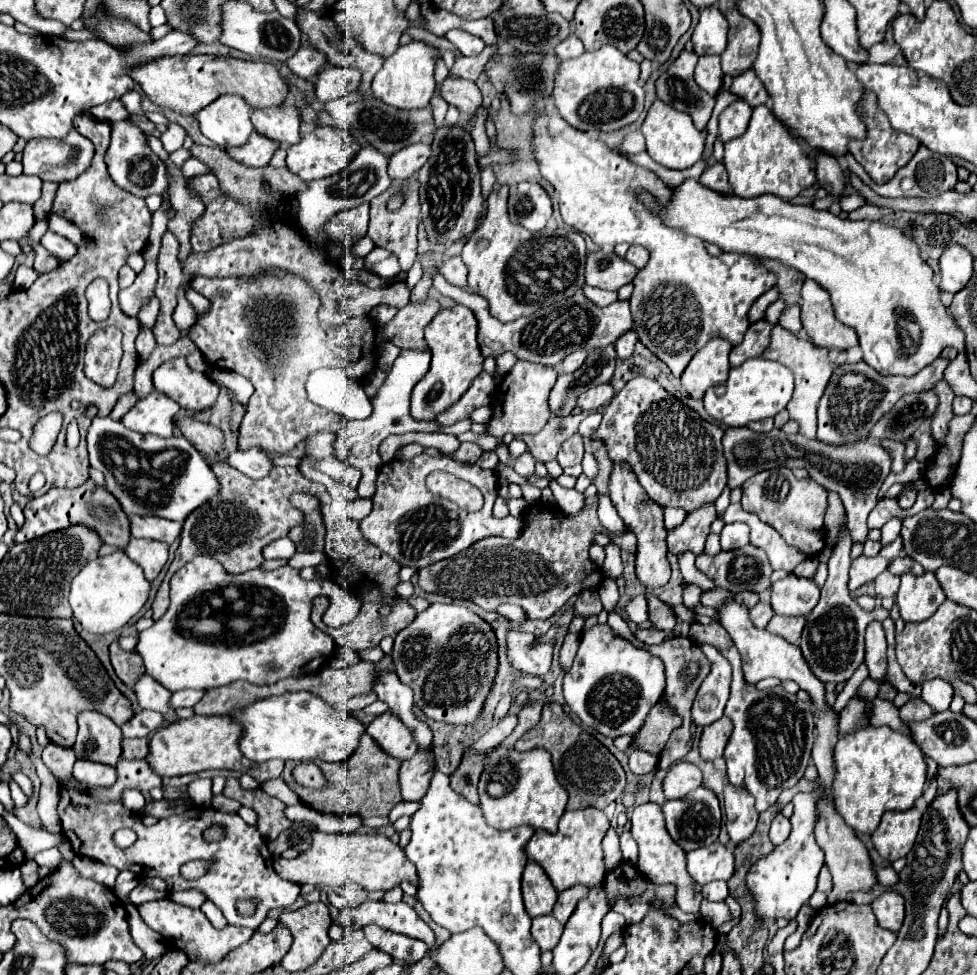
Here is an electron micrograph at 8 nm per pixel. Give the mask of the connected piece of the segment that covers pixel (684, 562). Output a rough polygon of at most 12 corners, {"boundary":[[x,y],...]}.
{"boundary":[[692,552],[678,556],[683,579],[702,592],[714,590],[714,582],[694,566]]}

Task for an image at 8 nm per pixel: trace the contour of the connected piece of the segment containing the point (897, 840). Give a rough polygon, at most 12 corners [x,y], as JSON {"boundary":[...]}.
{"boundary":[[918,808],[886,812],[872,834],[888,862],[906,856],[916,842]]}

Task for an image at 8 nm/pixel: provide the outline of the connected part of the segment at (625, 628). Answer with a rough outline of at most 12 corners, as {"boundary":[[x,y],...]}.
{"boundary":[[610,612],[608,624],[615,635],[623,637],[634,646],[639,642],[628,623],[618,614]]}

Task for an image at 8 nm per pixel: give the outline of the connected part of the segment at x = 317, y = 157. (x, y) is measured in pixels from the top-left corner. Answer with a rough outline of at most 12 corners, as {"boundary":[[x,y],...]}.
{"boundary":[[316,126],[288,148],[302,180],[342,172],[360,144],[346,130]]}

